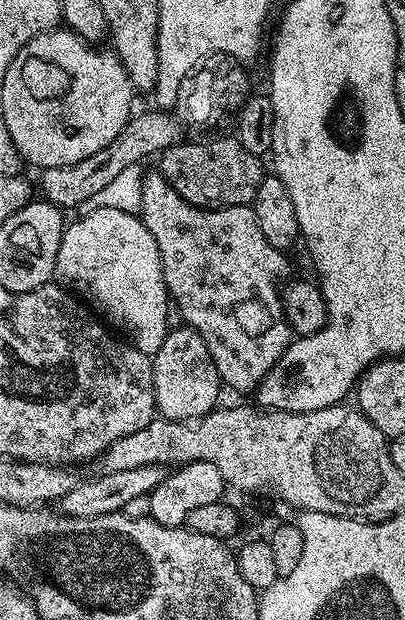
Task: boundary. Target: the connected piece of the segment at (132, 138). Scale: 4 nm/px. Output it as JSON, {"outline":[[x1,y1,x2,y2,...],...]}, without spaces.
{"outline":[[166,111,153,112,142,113,139,117,138,114,131,116,124,131,120,131,120,135,116,135,116,139,108,143,108,147,100,147,96,155,88,155,88,159,80,159,80,163,41,170,41,196,63,211,74,209,77,205,85,206,86,201,92,199,92,195,96,195,96,191,102,190,106,184,112,183,112,179,116,179,120,171,145,162,145,157,150,157,153,153,154,156,161,154,163,149,175,144,179,140,178,129,170,118,171,114]]}

